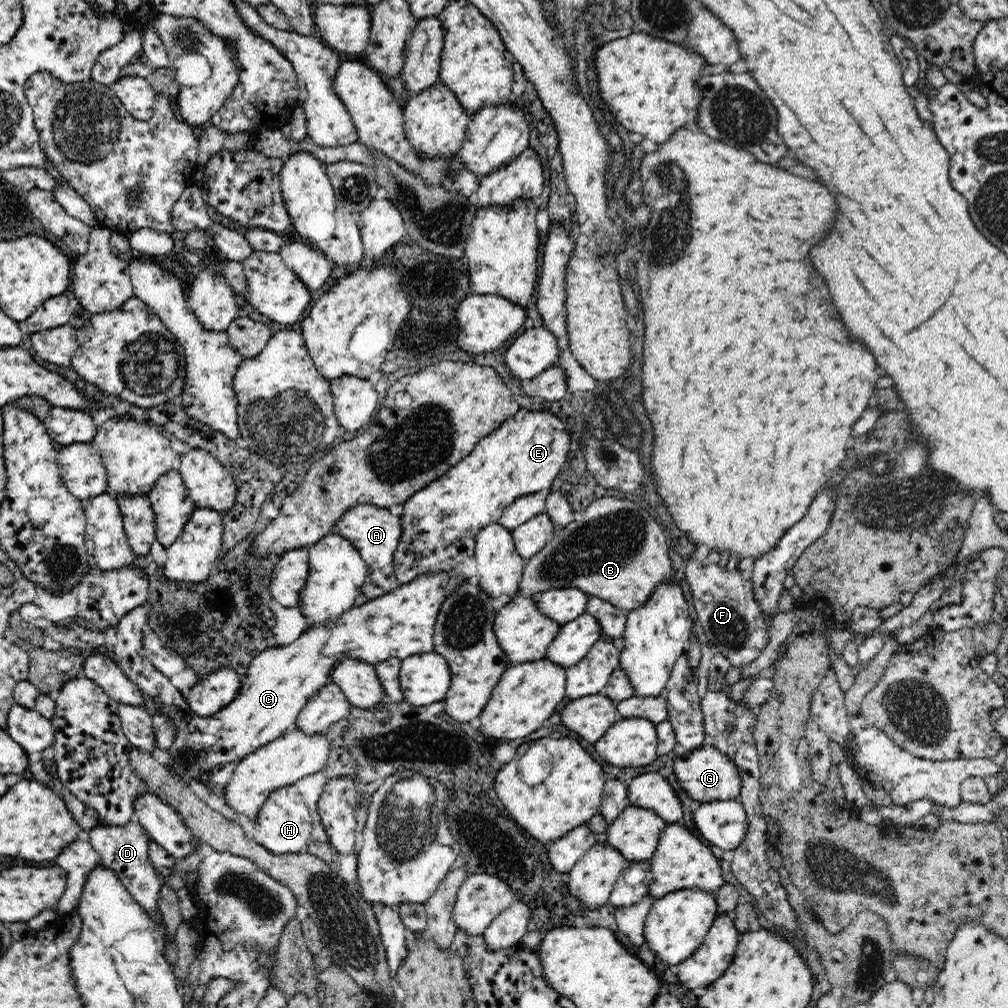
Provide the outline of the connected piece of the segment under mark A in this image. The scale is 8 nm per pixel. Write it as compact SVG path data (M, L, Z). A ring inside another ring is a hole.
M369 504L356 505L343 514L332 531L344 535L367 562L367 575L361 587L361 592L367 599L384 596L401 585L393 571L393 556L403 533L400 516L392 515L388 508Z

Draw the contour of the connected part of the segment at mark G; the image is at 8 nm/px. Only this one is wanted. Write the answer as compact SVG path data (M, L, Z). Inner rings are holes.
M704 744L698 749L688 751L674 762L674 774L684 792L701 803L738 799L741 795L742 777L728 755L722 754L716 747Z

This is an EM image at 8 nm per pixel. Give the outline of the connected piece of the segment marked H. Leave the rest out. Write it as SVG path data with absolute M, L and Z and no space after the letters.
M286 786L272 791L272 794L262 804L256 818L253 839L272 854L301 853L310 844L310 828L313 823L310 810L298 789L294 786Z

